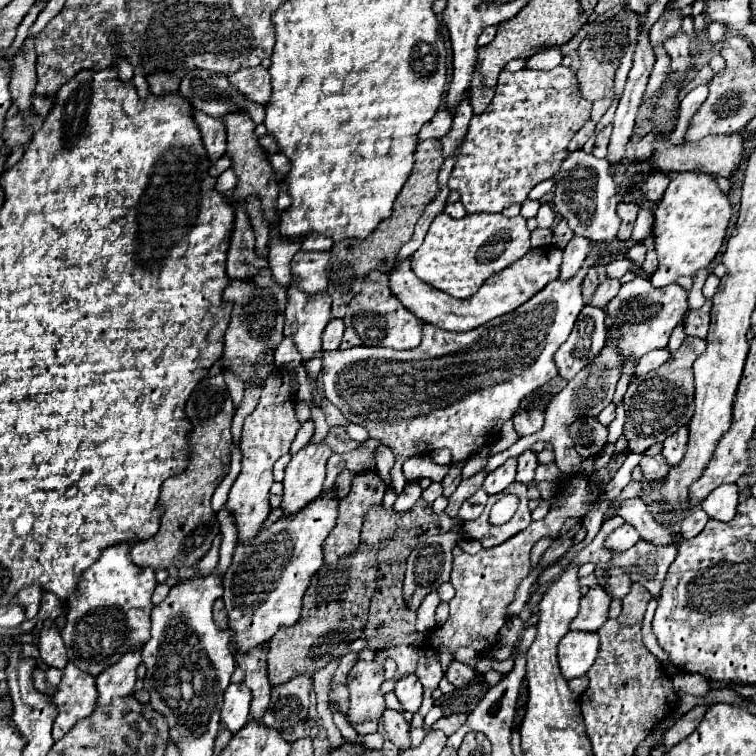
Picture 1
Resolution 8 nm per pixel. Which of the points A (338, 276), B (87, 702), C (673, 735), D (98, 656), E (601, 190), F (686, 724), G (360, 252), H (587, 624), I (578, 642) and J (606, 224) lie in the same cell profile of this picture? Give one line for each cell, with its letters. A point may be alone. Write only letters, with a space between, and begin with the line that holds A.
A G
B
C F
D
E J
H
I

